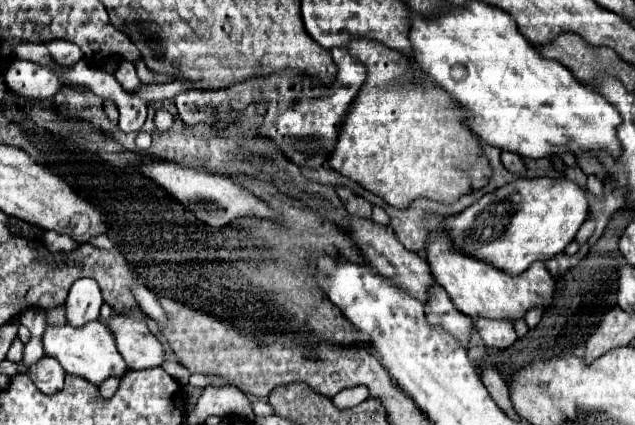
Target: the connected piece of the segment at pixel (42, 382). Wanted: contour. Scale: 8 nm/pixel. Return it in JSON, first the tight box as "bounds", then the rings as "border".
{"bounds":[27,356,65,394],"border":[[[43,356],[37,364],[33,364],[27,372],[31,376],[31,380],[35,382],[35,386],[43,392],[43,394],[55,394],[57,390],[63,388],[63,380],[65,380],[65,370],[61,368],[61,364],[49,356]]]}

